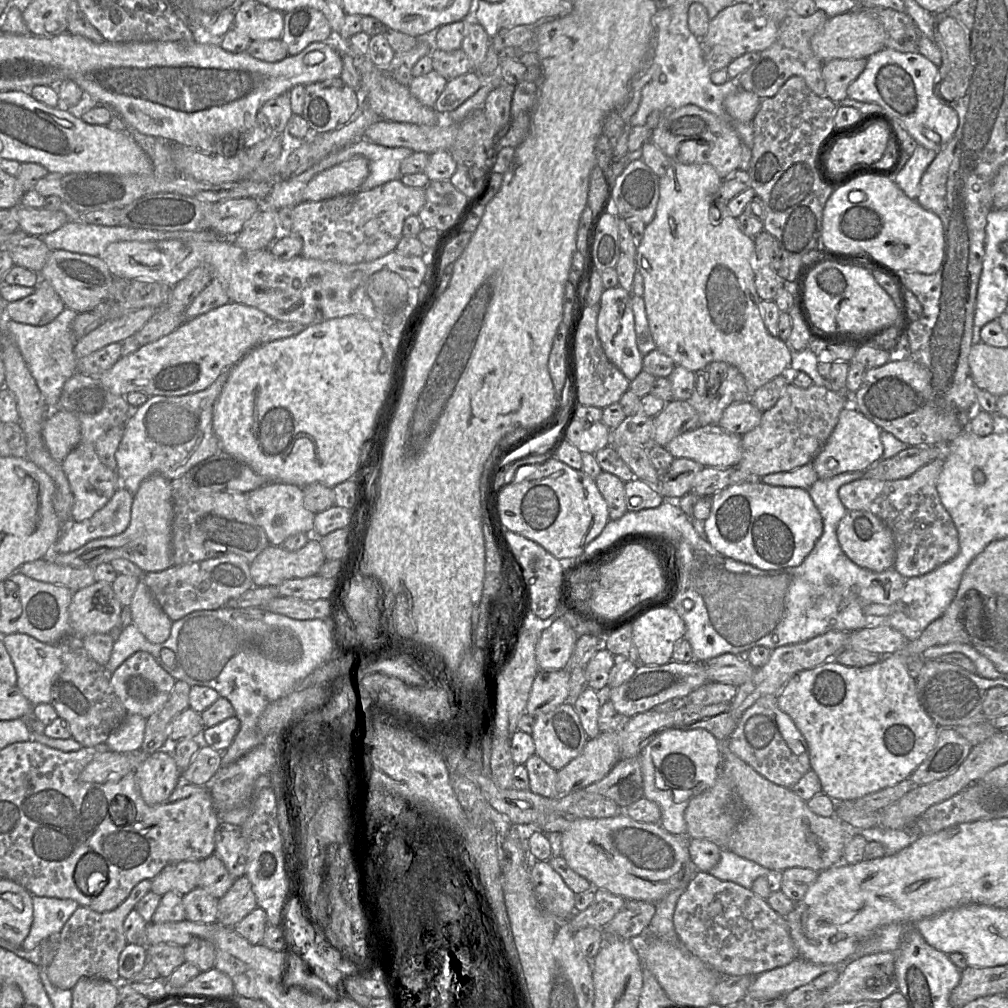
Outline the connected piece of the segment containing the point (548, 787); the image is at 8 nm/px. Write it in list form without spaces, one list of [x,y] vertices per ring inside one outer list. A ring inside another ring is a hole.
[[[534,753],[527,759],[524,765],[528,772],[529,790],[531,792],[547,798],[563,797],[558,796],[558,792],[556,789],[557,771],[550,767],[542,758]]]

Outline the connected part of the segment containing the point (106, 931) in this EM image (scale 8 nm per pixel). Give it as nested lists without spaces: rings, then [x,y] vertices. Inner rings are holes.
[[[141,880],[132,888],[126,899],[111,911],[96,912],[79,905],[62,927],[58,935],[57,952],[53,961],[45,968],[51,983],[60,989],[71,990],[82,977],[104,979],[114,984],[123,982],[118,973],[118,958],[127,944],[123,922],[150,890],[151,880]]]

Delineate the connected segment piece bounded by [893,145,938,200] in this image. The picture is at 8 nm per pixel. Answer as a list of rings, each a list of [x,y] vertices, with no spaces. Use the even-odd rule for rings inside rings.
[[[918,145],[903,169],[893,178],[908,198],[917,199],[920,192],[921,178],[937,154],[933,150]]]

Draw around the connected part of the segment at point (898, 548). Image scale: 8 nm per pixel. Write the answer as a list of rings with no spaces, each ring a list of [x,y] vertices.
[[[936,459],[904,479],[885,481],[862,478],[843,485],[838,491],[839,499],[847,511],[868,511],[889,527],[895,539],[894,568],[904,577],[918,577],[927,574],[955,558],[959,552],[957,530],[941,503],[936,487],[942,465],[943,459]]]

